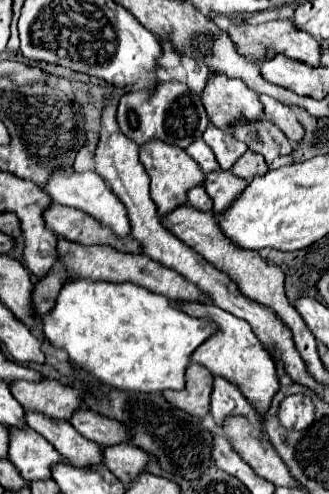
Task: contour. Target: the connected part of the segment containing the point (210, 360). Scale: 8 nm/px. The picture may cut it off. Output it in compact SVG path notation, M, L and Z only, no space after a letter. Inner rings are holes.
M183 303L183 309L189 315L197 315L197 317L209 317L219 325L219 331L209 337L201 347L197 347L197 351L193 353L193 361L205 365L213 375L219 375L223 379L227 379L229 383L233 383L235 387L241 389L241 393L251 401L253 409L257 415L265 415L271 407L273 395L279 391L279 377L277 377L277 369L273 359L269 357L269 353L261 347L259 339L255 337L253 329L249 327L249 323L245 323L243 319L237 319L235 315L229 315L227 311L221 311L215 305L205 305L205 303Z

